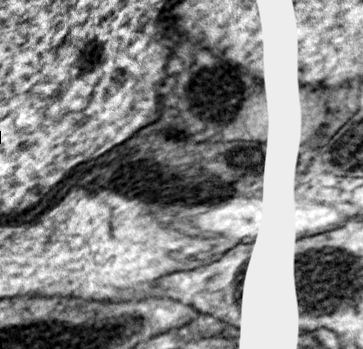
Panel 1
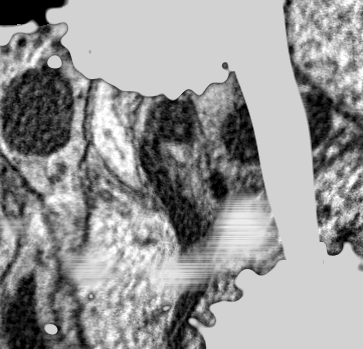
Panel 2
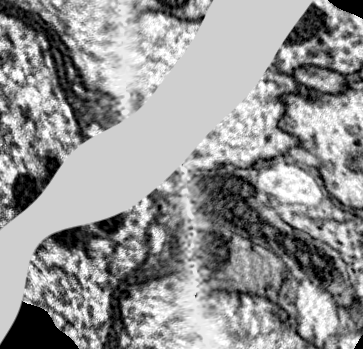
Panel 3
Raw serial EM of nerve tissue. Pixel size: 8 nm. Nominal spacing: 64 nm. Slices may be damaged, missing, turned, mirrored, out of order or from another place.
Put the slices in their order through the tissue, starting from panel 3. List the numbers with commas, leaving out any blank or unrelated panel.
3, 1, 2

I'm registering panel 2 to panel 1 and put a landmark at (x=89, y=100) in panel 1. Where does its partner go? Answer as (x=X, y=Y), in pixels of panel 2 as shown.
(x=267, y=261)

